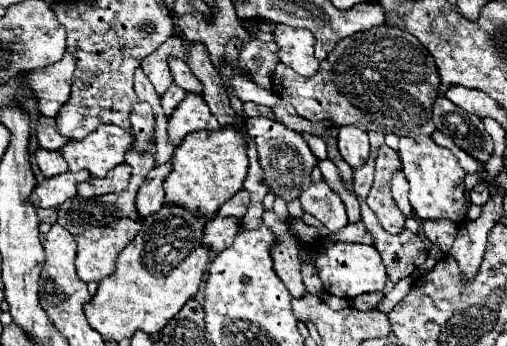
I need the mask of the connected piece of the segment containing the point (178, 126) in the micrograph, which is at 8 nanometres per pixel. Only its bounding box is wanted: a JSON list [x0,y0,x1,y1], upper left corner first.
[168,93,220,145]

